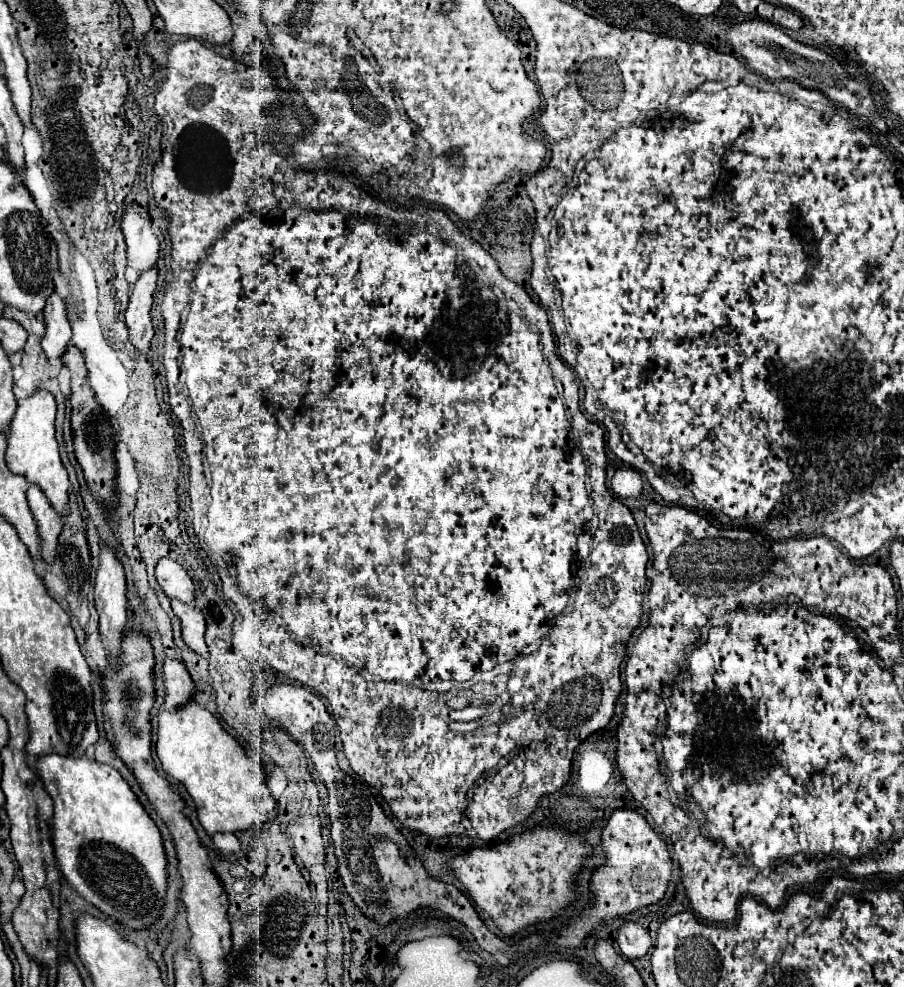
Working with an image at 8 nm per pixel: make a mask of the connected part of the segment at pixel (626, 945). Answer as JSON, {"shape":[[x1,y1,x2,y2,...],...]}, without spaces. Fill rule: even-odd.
{"shape":[[624,922,624,926,618,930,618,946,624,958,636,960,644,958,650,952,652,940,642,926,634,922]]}

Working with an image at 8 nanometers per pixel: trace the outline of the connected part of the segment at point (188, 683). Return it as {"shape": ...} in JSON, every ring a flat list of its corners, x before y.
{"shape":[[166,658,164,662,164,686,166,686,166,698,164,698,164,708,172,712,172,708,180,708,190,702,194,682,184,666,182,660,170,660]]}

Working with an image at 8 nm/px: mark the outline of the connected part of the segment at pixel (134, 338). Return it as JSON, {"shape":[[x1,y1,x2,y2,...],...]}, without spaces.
{"shape":[[156,268,144,272,134,286,134,292,130,296,130,304,126,310,126,326,130,330,130,342,142,354,150,352,150,340,154,336,150,306,152,306,152,294,156,290,156,280,158,280]]}

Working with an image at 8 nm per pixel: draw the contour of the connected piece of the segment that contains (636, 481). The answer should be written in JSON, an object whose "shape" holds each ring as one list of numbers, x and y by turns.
{"shape":[[618,468,611,479,611,490,620,500,636,498,643,491,642,477,632,468]]}

